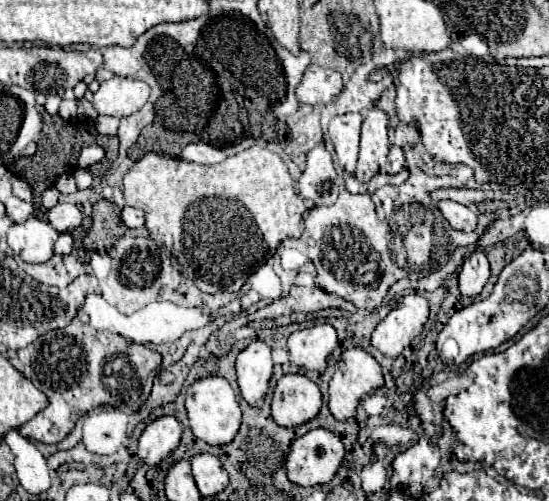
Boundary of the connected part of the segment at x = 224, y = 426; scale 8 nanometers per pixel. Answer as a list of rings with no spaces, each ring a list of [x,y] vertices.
[[[207,375],[193,381],[193,385],[187,389],[185,409],[189,417],[189,427],[195,437],[203,439],[209,445],[225,445],[227,441],[233,441],[235,433],[241,425],[241,407],[237,403],[237,395],[229,381],[225,377]]]

